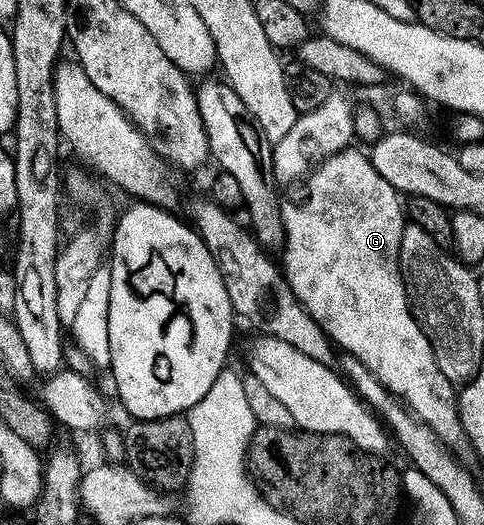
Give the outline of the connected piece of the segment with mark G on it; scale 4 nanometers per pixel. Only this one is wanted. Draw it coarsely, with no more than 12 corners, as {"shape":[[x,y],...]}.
{"shape":[[339,151],[281,206],[279,262],[330,342],[464,447],[398,269],[402,195]]}

